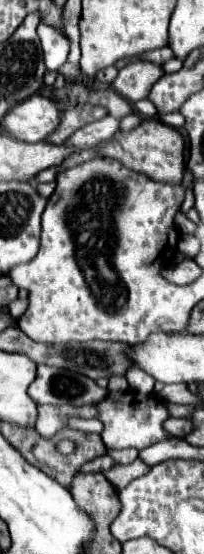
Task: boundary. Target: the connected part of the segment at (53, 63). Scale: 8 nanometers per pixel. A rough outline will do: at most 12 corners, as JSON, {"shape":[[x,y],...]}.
{"shape":[[37,26],[47,70],[67,60],[69,40],[53,26]]}

